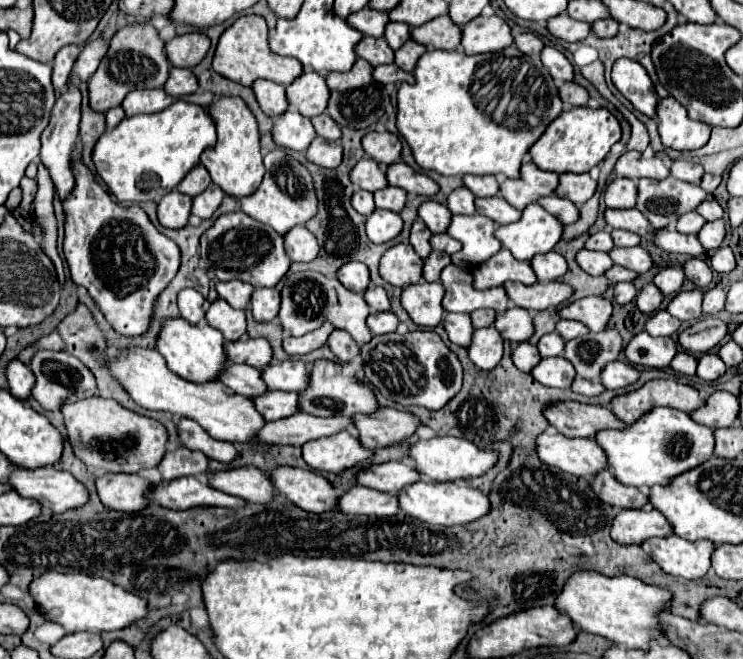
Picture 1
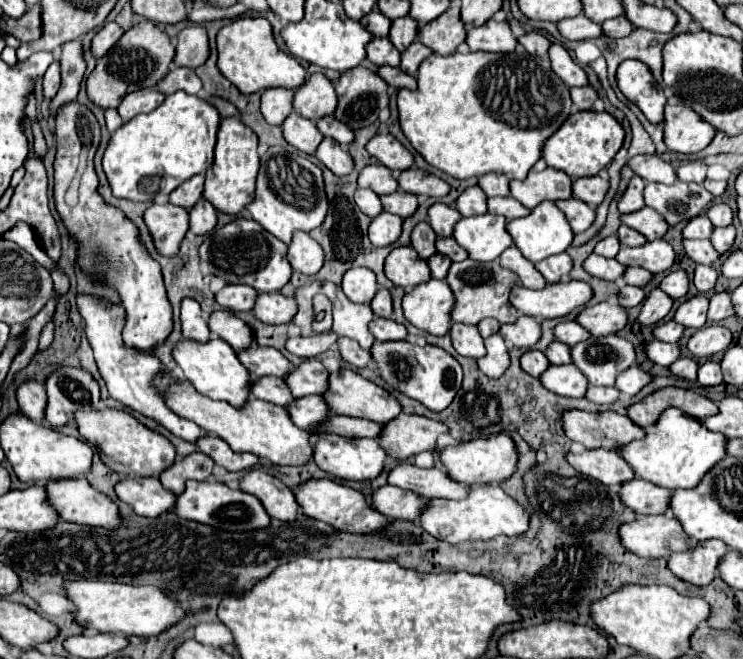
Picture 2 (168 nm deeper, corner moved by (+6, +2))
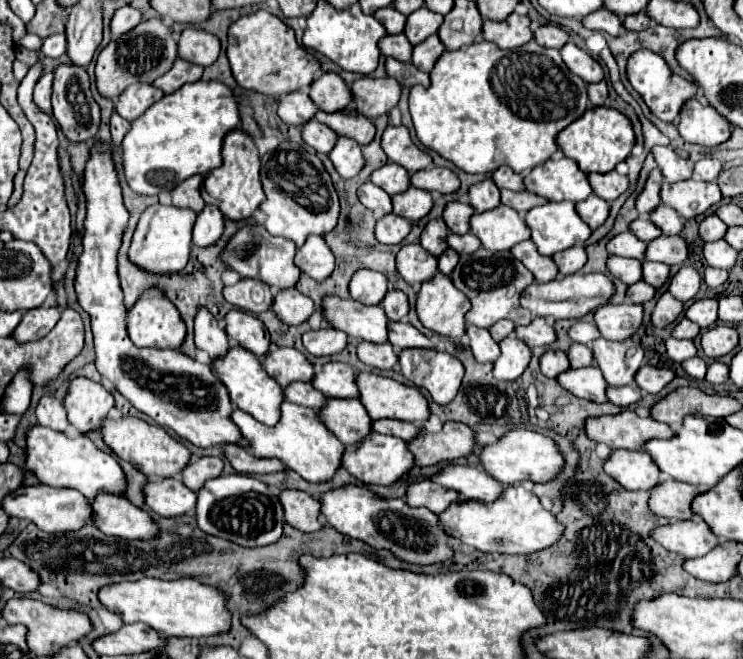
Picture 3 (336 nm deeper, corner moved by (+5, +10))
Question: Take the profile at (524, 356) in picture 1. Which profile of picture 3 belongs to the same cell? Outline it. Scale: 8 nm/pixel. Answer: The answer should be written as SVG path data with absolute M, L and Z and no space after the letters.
M546 350L542 356L540 356L540 370L544 376L548 378L556 378L560 372L568 370L570 364L568 364L568 358L566 358L566 352L560 352L560 350Z

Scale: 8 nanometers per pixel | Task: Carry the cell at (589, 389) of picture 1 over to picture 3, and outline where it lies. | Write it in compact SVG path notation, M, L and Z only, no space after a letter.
M626 384L622 388L606 386L606 398L608 398L608 402L612 402L616 406L630 406L630 404L638 402L642 396L644 396L644 392L638 386L636 388L630 384Z

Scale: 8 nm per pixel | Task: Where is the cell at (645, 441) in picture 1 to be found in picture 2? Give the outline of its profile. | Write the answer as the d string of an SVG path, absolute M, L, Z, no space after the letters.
M667 408L661 414L661 420L649 428L643 440L633 440L633 444L621 448L621 456L635 470L637 478L669 490L693 488L715 464L727 456L727 436L707 430L699 420L685 416L677 408Z

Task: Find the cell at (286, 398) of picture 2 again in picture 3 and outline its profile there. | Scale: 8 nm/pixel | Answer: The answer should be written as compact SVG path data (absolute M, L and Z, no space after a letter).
M298 382L298 384L288 384L284 388L284 398L288 402L300 404L300 406L308 406L308 408L320 408L326 400L326 396L322 392L318 392L316 388L312 388L308 382Z

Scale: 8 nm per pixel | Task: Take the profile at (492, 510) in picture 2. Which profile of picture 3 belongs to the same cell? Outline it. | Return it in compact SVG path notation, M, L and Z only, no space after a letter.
M506 486L502 496L490 504L478 500L468 500L462 504L450 504L446 512L438 514L442 530L482 552L500 552L500 554L530 554L542 548L552 546L562 536L562 526L556 518L542 508L540 500L522 486Z

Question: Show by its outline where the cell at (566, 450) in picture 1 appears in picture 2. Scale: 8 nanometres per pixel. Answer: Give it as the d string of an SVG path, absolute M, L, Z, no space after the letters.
M583 450L581 454L569 454L567 460L573 464L573 468L577 468L577 472L591 476L607 486L621 486L635 478L633 468L615 450Z

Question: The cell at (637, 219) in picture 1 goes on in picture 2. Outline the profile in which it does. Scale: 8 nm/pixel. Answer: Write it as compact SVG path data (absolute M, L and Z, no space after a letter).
M647 206L633 212L633 214L623 214L623 224L645 234L649 242L663 238L665 232L669 230L669 224L665 222L665 218L659 212L653 212L653 208L647 208Z

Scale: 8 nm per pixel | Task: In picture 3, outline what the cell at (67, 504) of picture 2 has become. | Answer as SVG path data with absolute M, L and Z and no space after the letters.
M98 492L90 506L94 508L94 516L90 520L108 536L120 536L124 540L148 540L158 534L152 518L124 496Z

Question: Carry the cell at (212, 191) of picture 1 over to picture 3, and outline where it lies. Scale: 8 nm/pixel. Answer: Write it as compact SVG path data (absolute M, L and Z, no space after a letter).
M206 204L204 210L196 218L192 240L198 246L210 246L210 244L214 244L220 238L222 228L224 228L222 212L218 212L218 208Z

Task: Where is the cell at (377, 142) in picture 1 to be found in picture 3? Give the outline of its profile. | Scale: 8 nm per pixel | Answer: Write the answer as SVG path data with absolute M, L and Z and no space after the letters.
M388 126L382 134L380 144L382 144L382 150L386 152L388 160L404 166L410 174L424 170L432 162L432 158L428 154L424 154L422 150L416 148L406 126Z

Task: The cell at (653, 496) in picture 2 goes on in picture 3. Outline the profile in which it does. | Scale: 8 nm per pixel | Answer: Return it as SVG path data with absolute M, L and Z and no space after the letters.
M666 480L658 482L658 488L650 490L648 506L656 516L672 518L672 520L688 520L692 518L690 502L700 490L686 482Z

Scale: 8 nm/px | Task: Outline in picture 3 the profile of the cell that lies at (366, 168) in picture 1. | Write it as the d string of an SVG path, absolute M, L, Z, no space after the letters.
M386 162L382 168L376 168L370 174L370 182L384 188L390 196L394 196L410 186L410 174L402 166Z

